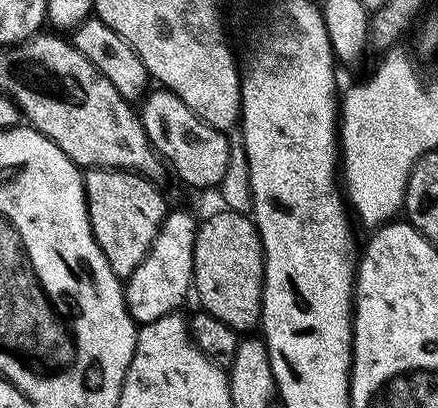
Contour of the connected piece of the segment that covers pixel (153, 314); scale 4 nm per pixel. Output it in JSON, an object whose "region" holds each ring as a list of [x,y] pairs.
{"region":[[[171,208],[166,216],[162,218],[162,228],[159,229],[156,239],[150,248],[150,254],[132,271],[130,277],[125,278],[124,292],[126,294],[126,306],[130,317],[139,326],[152,323],[164,315],[181,310],[182,300],[191,296],[194,283],[194,233],[199,227],[199,222],[186,209]]]}

